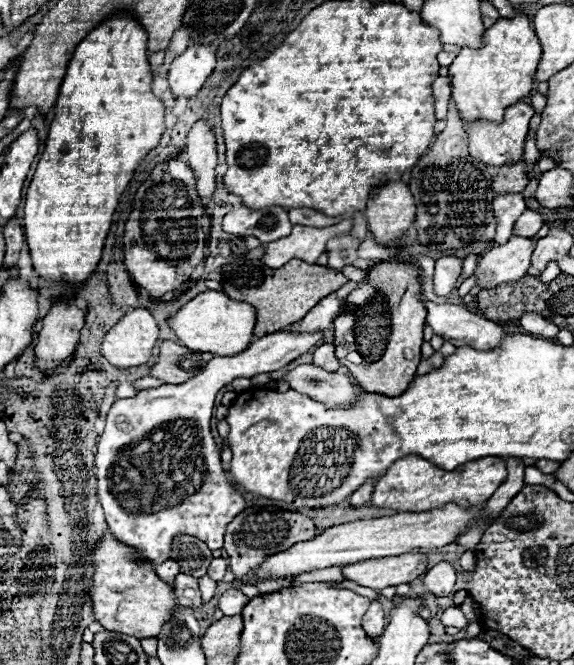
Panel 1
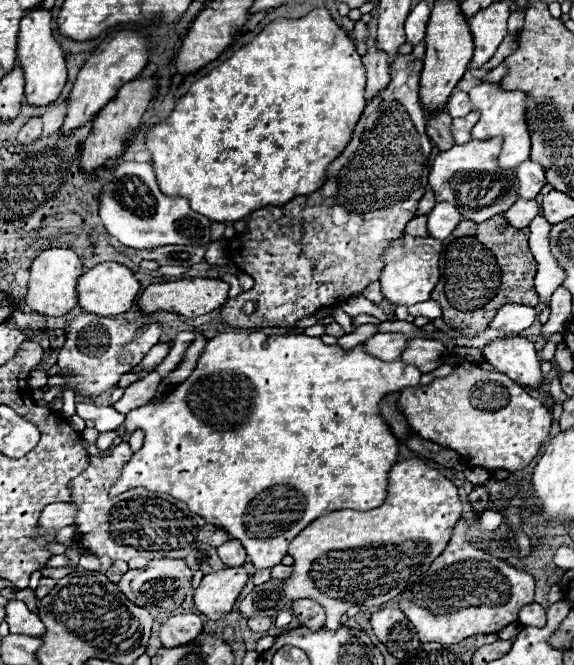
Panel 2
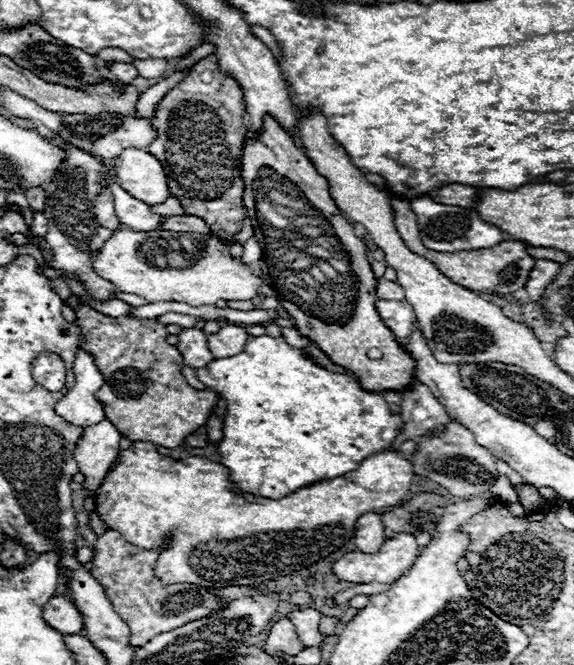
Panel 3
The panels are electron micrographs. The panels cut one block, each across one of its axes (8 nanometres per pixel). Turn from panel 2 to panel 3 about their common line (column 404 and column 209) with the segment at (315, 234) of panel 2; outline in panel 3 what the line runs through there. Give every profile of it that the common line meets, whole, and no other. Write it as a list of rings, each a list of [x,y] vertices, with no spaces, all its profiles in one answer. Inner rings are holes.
[[[210,54],[196,62],[190,70],[190,74],[174,86],[164,100],[156,108],[156,116],[152,118],[154,128],[158,130],[158,138],[154,144],[148,146],[148,150],[162,162],[168,164],[168,186],[172,190],[172,196],[180,200],[180,204],[186,208],[186,214],[198,214],[198,218],[210,222],[212,236],[222,238],[222,242],[232,244],[228,236],[240,232],[242,220],[246,218],[246,210],[242,204],[242,192],[244,192],[244,180],[242,180],[242,140],[248,132],[246,124],[246,110],[244,110],[244,94],[242,86],[228,74],[222,74],[218,68],[216,54]]]

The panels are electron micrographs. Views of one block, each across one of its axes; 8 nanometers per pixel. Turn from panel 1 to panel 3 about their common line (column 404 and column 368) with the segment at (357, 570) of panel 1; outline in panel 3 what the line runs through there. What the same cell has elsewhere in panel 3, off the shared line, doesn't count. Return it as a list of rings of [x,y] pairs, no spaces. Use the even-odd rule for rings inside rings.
[[[396,534],[394,538],[388,538],[382,548],[374,554],[362,554],[362,552],[350,552],[344,554],[336,564],[334,564],[334,574],[338,580],[344,582],[356,582],[356,584],[370,584],[370,582],[382,582],[382,584],[390,584],[396,578],[400,578],[406,570],[412,568],[414,560],[418,558],[418,542],[414,538],[414,534]]]

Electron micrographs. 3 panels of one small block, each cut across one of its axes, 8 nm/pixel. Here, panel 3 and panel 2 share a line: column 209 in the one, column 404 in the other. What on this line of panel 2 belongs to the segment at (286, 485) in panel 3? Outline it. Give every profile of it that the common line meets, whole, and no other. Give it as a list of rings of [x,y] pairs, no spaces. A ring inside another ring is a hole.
[[[222,332],[214,338],[208,340],[196,370],[182,382],[178,384],[172,392],[164,396],[162,402],[150,402],[146,406],[140,406],[136,410],[130,410],[124,420],[124,432],[118,434],[118,430],[102,432],[98,434],[96,446],[100,450],[110,448],[116,438],[128,438],[134,430],[144,432],[144,442],[138,452],[132,454],[132,458],[124,464],[118,482],[110,488],[110,496],[118,496],[130,488],[146,488],[150,492],[166,492],[184,504],[188,508],[202,516],[208,524],[220,526],[222,530],[230,532],[230,538],[240,540],[242,546],[246,548],[246,554],[250,562],[256,568],[272,568],[282,562],[282,558],[288,554],[288,544],[320,514],[336,512],[336,510],[358,510],[366,512],[384,502],[386,486],[388,486],[388,470],[396,464],[398,460],[398,438],[390,432],[388,424],[382,420],[378,414],[378,402],[386,392],[398,392],[408,386],[418,386],[422,372],[416,366],[404,364],[400,360],[396,362],[382,362],[378,358],[372,358],[362,350],[362,346],[356,346],[352,350],[342,350],[340,346],[328,346],[322,344],[320,338],[304,336],[304,334],[288,334],[288,336],[266,336],[262,332]]]

